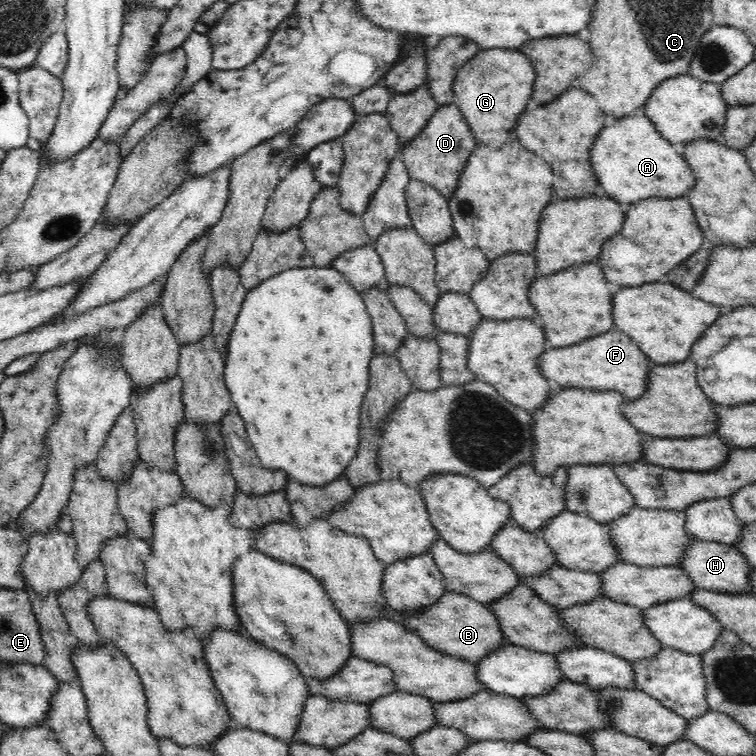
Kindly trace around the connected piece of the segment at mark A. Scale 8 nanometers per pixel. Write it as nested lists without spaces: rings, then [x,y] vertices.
[[[643,113],[609,119],[589,152],[593,173],[609,199],[632,204],[646,198],[680,198],[696,184],[679,148],[666,140]]]

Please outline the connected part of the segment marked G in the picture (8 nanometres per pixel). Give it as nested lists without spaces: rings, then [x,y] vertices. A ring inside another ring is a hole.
[[[491,48],[481,49],[472,60],[468,60],[454,80],[453,102],[464,114],[465,120],[474,133],[475,139],[488,145],[492,149],[501,149],[503,144],[507,142],[511,132],[516,128],[518,116],[524,112],[524,109],[532,105],[531,98],[534,92],[534,84],[536,82],[536,72],[532,62],[518,49],[507,48]]]

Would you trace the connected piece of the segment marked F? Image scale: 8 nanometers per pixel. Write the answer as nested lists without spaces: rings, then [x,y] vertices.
[[[617,330],[591,336],[565,347],[551,347],[540,353],[541,375],[556,388],[586,388],[618,392],[628,399],[639,397],[647,387],[648,371],[654,366],[638,345]]]

